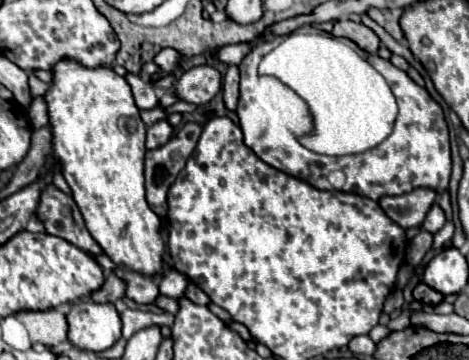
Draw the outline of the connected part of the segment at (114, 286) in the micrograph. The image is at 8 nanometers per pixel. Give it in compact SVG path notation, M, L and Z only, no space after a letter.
M111 272L111 274L107 274L103 288L97 290L97 292L93 292L91 300L93 300L93 302L99 302L99 304L115 302L115 300L119 300L119 298L125 296L125 288L127 288L125 280L123 280L121 276L117 276L117 274Z

